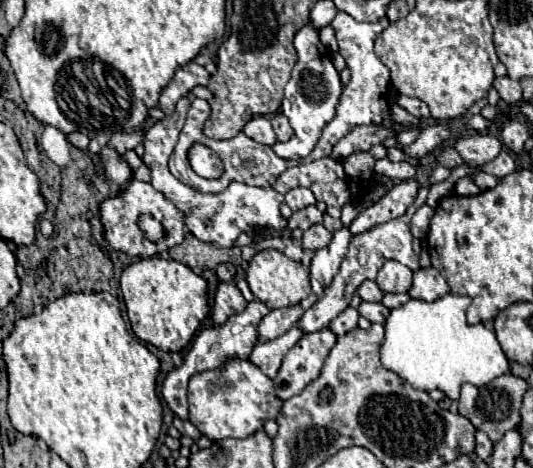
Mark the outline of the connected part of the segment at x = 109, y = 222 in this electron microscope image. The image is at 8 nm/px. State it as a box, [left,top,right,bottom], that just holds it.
[101,180,185,256]

